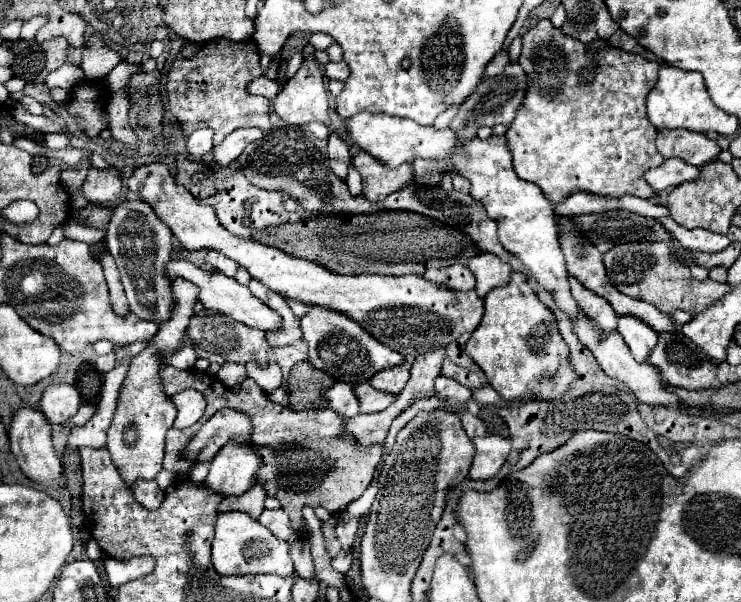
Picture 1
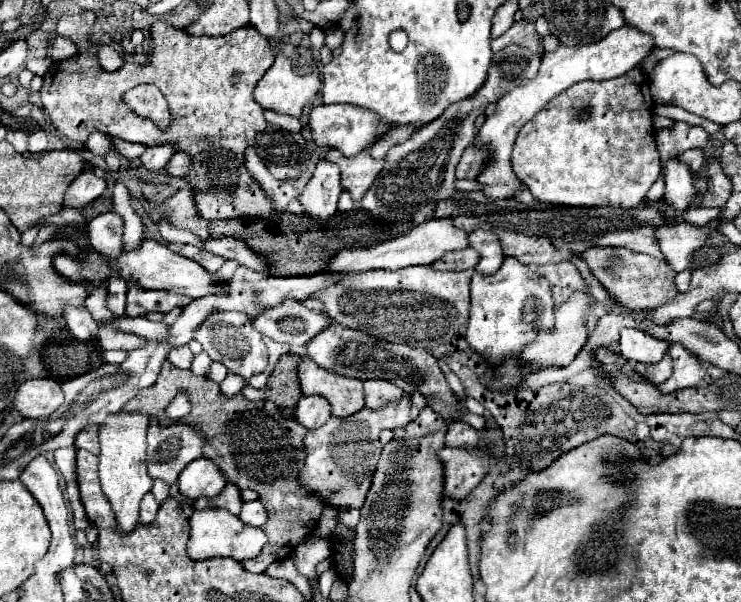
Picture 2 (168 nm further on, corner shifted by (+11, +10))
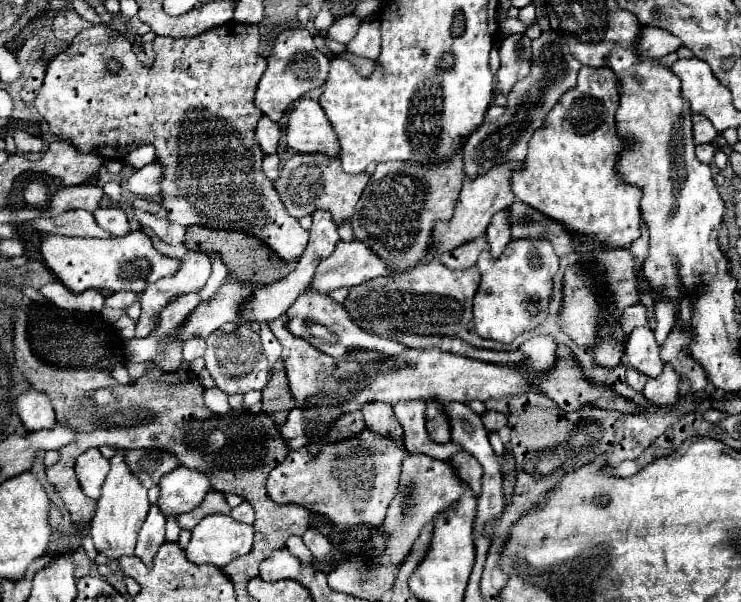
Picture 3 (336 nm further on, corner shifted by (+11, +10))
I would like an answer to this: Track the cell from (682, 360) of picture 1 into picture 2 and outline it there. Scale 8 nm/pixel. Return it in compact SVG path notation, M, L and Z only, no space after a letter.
M665 354L665 358L661 362L657 362L657 364L649 366L649 364L637 362L637 364L633 364L633 370L637 374L641 374L645 380L649 380L651 384L661 384L661 382L665 382L665 378L669 378L669 374L671 374L673 368L671 368L669 356Z

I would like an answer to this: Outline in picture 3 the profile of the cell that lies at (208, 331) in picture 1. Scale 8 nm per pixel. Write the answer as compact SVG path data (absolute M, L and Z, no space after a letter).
M233 322L223 324L207 338L207 352L205 352L207 370L215 378L217 388L227 394L247 394L249 390L263 390L269 380L269 362L263 354L259 342L243 340L239 326Z

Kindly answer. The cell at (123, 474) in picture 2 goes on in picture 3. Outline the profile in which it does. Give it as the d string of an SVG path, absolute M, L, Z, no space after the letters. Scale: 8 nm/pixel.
M121 450L109 460L111 470L103 482L101 488L101 498L97 500L97 514L91 522L91 538L97 548L97 552L109 556L109 558L119 558L119 556L131 556L135 552L135 540L137 534L145 522L147 510L149 510L149 500L147 500L147 488L141 484L141 480L129 470L125 456Z

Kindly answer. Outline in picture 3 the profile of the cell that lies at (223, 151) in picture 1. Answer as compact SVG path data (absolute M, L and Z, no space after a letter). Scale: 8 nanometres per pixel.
M155 162L153 166L143 166L135 170L135 174L127 180L127 190L137 196L155 196L161 192L161 178L163 178L165 166Z

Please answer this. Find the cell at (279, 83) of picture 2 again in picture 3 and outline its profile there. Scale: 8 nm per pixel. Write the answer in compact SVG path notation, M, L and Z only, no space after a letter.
M293 28L293 30L283 30L277 36L275 48L269 56L269 66L259 80L257 94L255 94L255 106L269 116L273 122L279 122L291 102L295 102L299 96L305 92L319 88L327 80L327 68L329 68L329 58L315 48L313 36L305 28Z

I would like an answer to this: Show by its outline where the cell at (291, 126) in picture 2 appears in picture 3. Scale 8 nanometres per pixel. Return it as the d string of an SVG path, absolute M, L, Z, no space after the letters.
M263 116L255 129L257 142L263 152L275 152L282 134L282 129L276 123L271 121L267 116Z

